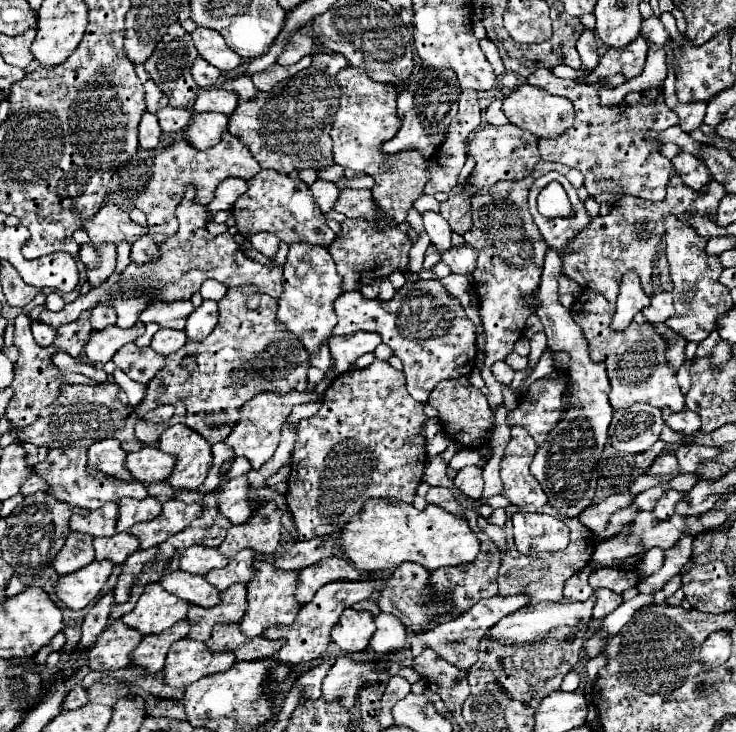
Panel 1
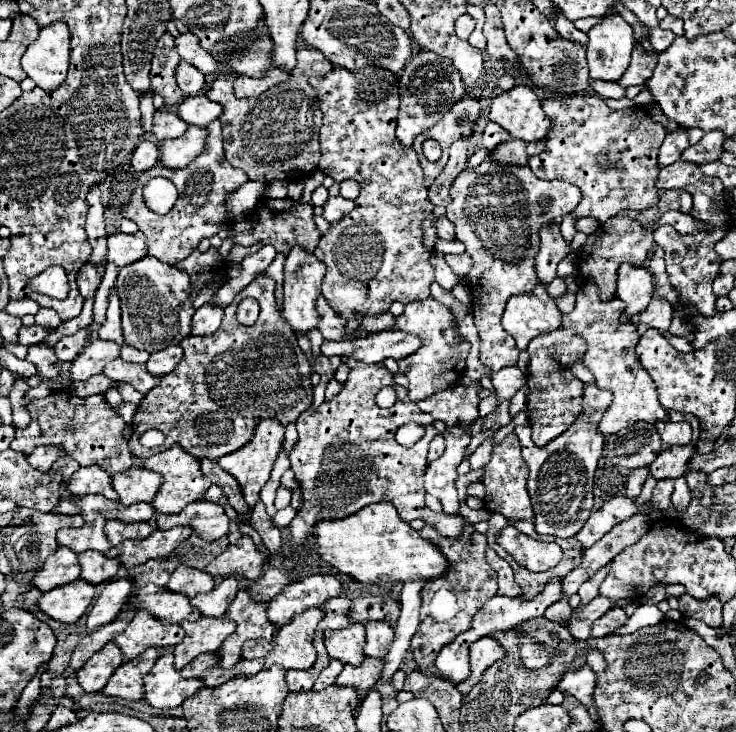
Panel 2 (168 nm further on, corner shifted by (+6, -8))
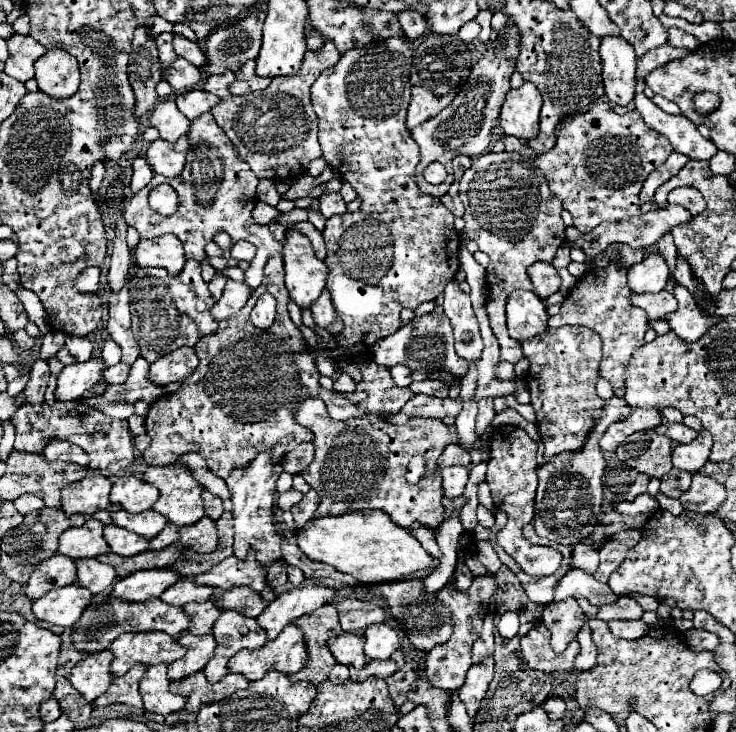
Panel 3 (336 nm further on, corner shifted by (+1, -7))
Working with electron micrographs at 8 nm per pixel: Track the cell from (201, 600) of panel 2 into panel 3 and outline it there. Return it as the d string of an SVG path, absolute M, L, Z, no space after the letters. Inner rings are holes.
M207 600L185 604L185 612L193 618L193 624L189 628L193 634L209 634L213 630L217 616L221 614L221 608L217 608L213 600Z

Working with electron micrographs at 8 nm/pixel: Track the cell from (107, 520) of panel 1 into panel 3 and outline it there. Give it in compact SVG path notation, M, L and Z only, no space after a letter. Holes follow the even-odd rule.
M87 520L81 528L69 528L59 538L59 552L71 558L91 558L107 554L109 548L103 538L105 524L99 520Z

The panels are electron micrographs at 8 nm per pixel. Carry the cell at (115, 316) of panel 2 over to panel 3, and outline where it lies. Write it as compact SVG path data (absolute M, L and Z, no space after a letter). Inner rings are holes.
M107 336L105 342L103 342L103 360L105 360L105 366L113 366L117 362L121 362L121 348L117 348L117 344L113 344L113 338Z

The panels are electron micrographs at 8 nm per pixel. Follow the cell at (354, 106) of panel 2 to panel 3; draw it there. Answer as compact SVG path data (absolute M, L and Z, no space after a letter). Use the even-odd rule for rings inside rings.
M395 36L345 52L339 62L321 72L311 86L311 102L319 116L319 144L323 158L337 176L355 188L363 202L353 214L329 218L323 230L327 242L325 264L329 268L327 290L331 292L337 316L345 324L343 340L323 342L323 348L349 348L347 351L337 350L342 353L340 356L329 356L335 362L367 356L367 348L375 340L385 338L403 326L399 320L403 308L417 308L421 302L435 300L443 292L447 280L459 270L459 232L453 226L453 214L435 196L423 196L415 182L419 148L411 138L411 132L405 128L405 114L411 98L409 70L411 46Z

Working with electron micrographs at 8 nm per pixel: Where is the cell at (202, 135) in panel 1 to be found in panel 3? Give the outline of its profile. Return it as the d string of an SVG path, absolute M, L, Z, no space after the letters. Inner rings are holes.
M181 136L175 144L167 140L155 140L147 150L147 164L155 174L163 174L167 178L175 178L181 174L185 166L185 156L189 152L187 136Z

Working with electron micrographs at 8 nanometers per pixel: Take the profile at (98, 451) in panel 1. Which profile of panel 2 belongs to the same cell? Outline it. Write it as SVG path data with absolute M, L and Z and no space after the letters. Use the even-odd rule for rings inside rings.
M98 465L92 467L80 467L68 481L66 481L66 489L72 497L84 497L84 495L104 495L110 501L118 501L116 499L116 491L110 485L110 475L104 473L104 469L100 469Z

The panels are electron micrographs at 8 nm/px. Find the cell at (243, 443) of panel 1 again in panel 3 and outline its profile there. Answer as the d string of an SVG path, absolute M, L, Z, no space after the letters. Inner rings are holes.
M261 452L261 456L257 456L257 460L253 460L253 464L249 464L249 468L233 468L233 472L229 472L229 476L225 478L227 486L231 488L231 500L233 500L233 530L235 530L235 544L233 544L233 554L243 560L247 556L249 548L255 548L257 552L257 560L267 566L273 560L281 558L281 550L279 550L279 534L273 528L273 520L271 520L271 510L275 504L275 482L279 478L279 474L283 472L281 462L273 464L269 460L269 452Z

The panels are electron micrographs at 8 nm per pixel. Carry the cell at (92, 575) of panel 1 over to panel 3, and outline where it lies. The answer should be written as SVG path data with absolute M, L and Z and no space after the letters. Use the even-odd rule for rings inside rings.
M69 584L47 592L43 598L33 602L33 612L39 620L57 624L57 626L73 626L81 612L91 604L93 594L79 584Z

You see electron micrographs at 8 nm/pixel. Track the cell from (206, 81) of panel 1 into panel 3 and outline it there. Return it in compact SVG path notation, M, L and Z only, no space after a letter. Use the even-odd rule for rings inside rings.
M177 58L167 74L167 82L173 86L175 92L185 92L191 90L199 84L201 80L201 70L189 62L185 62L183 58Z

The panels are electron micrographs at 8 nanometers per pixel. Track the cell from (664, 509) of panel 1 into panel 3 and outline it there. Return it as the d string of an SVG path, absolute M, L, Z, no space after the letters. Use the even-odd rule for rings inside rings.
M673 468L665 478L661 480L661 492L669 498L679 498L691 484L691 474Z

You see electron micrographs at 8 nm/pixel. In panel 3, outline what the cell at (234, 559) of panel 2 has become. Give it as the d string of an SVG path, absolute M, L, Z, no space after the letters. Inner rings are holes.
M253 548L249 550L249 556L245 560L237 560L237 556L229 556L223 562L215 564L209 572L197 576L195 582L207 586L219 586L223 590L231 586L251 586L257 592L261 592L267 586L265 570L261 568L261 564L257 564L257 558L253 556Z

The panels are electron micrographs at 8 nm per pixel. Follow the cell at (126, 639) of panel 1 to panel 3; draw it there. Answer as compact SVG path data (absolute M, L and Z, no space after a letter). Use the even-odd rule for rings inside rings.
M95 652L95 654L85 654L77 666L69 674L69 682L83 694L87 702L93 702L97 696L101 696L113 676L109 674L113 662L113 652Z

